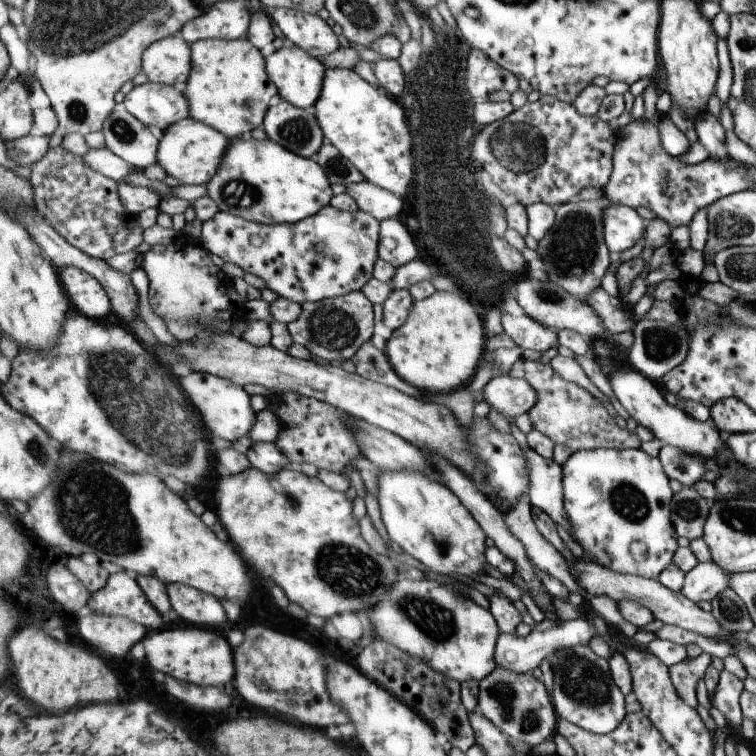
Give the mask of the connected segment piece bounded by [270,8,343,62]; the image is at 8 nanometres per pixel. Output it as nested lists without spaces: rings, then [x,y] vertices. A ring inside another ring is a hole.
[[[287,8],[272,10],[270,15],[284,33],[286,41],[304,48],[321,62],[343,45],[321,16]]]

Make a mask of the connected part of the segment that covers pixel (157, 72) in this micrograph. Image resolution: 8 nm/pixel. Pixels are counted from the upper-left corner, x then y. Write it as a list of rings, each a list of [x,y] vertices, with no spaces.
[[[180,34],[153,43],[144,52],[142,70],[151,82],[187,90],[192,72],[192,45]]]

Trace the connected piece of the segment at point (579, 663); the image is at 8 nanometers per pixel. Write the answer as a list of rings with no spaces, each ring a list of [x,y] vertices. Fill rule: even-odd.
[[[585,644],[563,648],[552,659],[555,663],[555,690],[552,699],[559,718],[569,720],[595,734],[609,734],[619,728],[629,712],[626,696],[615,682],[609,659],[597,656]]]

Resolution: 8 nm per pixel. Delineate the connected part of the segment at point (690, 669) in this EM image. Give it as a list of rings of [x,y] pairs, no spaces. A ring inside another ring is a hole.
[[[704,652],[698,658],[688,658],[670,667],[676,691],[691,708],[697,708],[700,705],[698,699],[699,682],[704,680],[709,665],[710,655]]]

